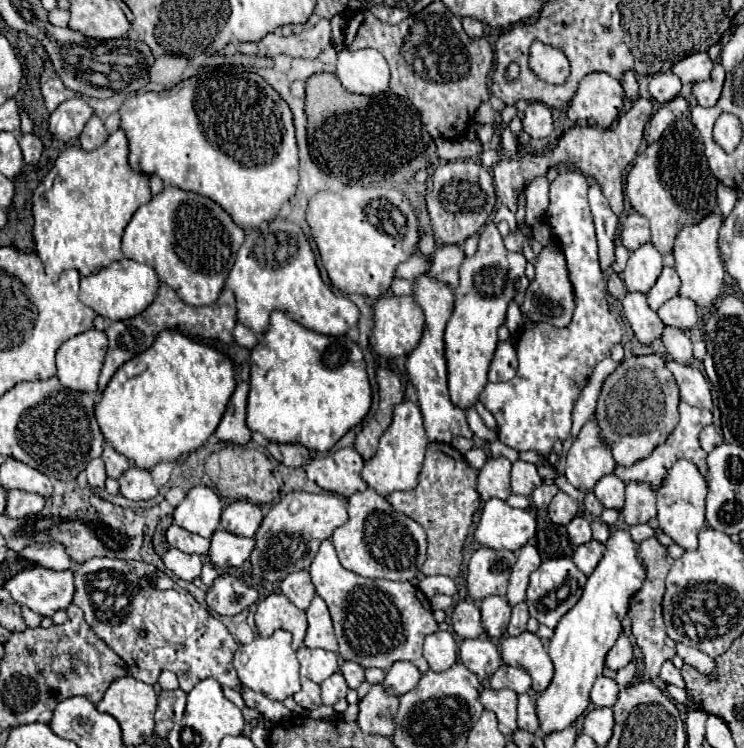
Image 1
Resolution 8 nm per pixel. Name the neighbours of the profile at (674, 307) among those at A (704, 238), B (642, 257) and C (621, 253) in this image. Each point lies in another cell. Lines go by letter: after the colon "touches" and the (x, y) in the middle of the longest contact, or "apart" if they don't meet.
A: touches (691, 300)
B: apart
C: apart

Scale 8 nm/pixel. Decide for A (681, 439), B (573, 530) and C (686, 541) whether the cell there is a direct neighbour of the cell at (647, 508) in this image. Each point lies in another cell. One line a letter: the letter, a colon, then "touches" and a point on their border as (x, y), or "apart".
A: touches (642, 482)
B: apart
C: touches (655, 504)

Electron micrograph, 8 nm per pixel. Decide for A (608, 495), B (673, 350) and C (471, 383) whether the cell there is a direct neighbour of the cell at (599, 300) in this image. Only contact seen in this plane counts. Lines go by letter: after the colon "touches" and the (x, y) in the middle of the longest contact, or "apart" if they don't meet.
A: apart
B: apart
C: touches (482, 391)

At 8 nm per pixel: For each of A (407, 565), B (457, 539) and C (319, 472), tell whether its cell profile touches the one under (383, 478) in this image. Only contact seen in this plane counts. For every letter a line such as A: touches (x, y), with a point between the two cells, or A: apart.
A: touches (376, 492)
B: touches (417, 477)
C: touches (360, 475)

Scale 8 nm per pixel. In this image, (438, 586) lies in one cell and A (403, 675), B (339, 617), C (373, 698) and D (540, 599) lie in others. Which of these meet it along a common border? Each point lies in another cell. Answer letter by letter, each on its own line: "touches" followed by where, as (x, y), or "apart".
A: apart
B: touches (423, 593)
C: apart
D: apart

